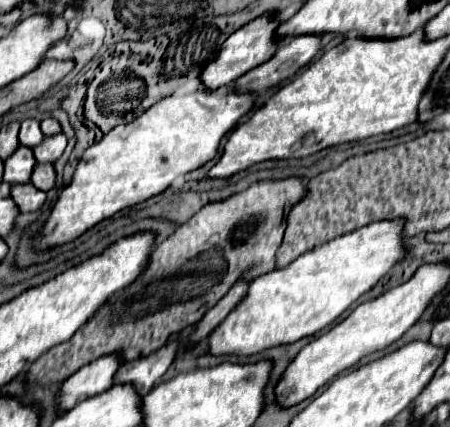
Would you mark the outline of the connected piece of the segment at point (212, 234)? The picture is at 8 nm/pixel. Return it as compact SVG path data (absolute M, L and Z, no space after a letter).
M298 177L280 179L280 181L262 181L238 195L232 195L220 203L208 203L194 217L182 223L166 241L162 241L150 255L146 271L126 289L114 293L102 307L102 325L86 325L78 329L70 341L62 343L62 361L52 359L50 353L44 353L38 361L28 367L26 381L36 385L54 385L70 377L82 365L104 357L104 355L120 355L122 361L134 361L142 355L150 355L150 351L158 351L170 339L170 335L184 331L188 325L198 323L204 313L214 307L238 279L254 281L254 277L266 275L276 267L276 249L282 243L282 235L286 229L286 213L306 195L304 183Z

